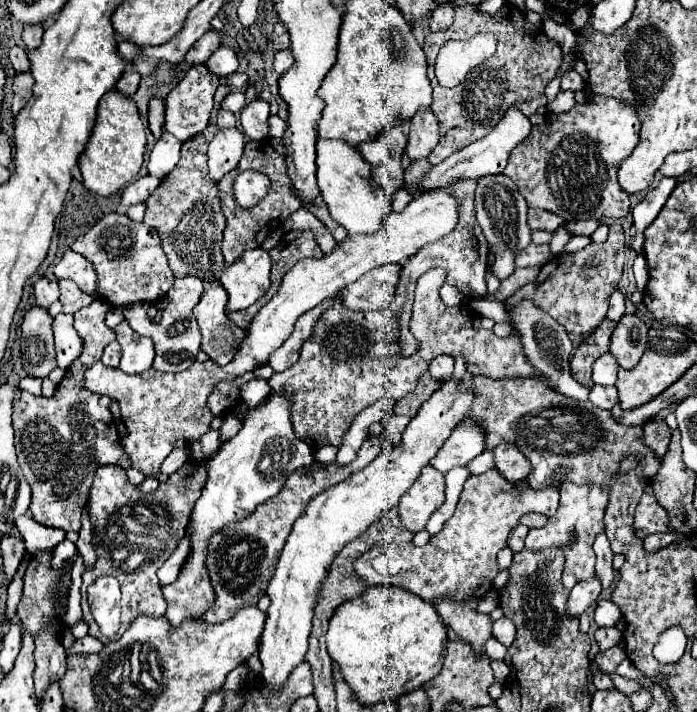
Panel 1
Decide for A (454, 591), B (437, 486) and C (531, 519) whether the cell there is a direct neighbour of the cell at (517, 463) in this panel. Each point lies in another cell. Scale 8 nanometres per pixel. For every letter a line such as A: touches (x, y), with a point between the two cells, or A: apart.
A: touches (503, 476)
B: apart
C: apart

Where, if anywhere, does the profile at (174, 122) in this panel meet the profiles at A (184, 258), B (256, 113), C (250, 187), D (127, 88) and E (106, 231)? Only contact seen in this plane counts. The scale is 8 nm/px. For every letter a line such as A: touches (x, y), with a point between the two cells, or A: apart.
A: touches (199, 132)
B: apart
C: apart
D: apart
E: apart

